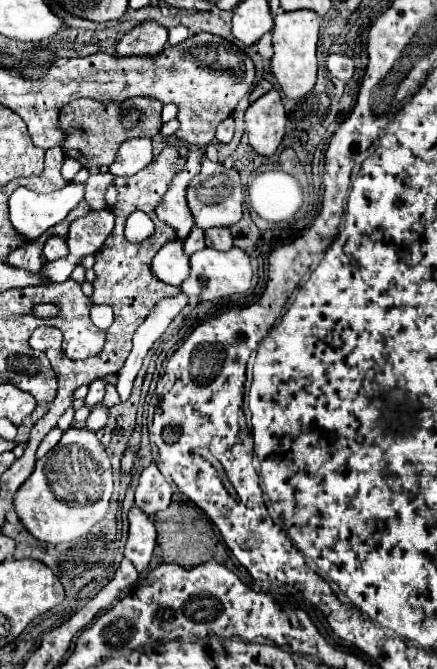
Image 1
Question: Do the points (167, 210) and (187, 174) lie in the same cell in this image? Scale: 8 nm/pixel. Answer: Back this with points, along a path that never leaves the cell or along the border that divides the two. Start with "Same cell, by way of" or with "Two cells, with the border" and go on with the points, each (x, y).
Same cell, by way of (176, 192)

